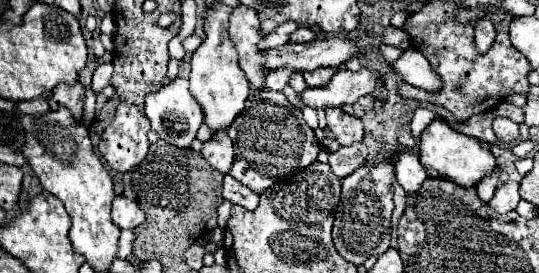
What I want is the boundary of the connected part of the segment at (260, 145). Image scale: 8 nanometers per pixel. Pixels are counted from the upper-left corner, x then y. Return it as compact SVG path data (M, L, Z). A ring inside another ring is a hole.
M253 91L247 97L245 109L229 125L227 133L235 147L235 159L229 173L259 193L269 189L277 179L317 161L321 151L313 129L303 119L301 109L291 105L281 91Z

